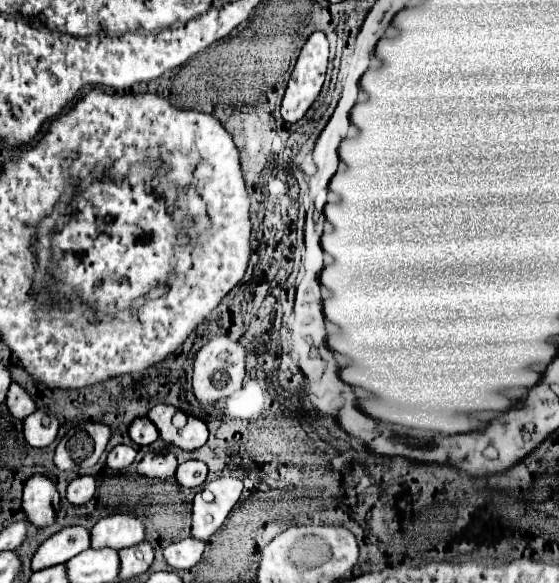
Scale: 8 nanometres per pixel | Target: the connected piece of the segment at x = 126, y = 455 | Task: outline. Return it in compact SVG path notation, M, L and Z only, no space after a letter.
M117 445L109 451L107 455L107 465L115 471L121 471L125 467L129 467L133 461L135 461L135 449L129 447L129 445Z

